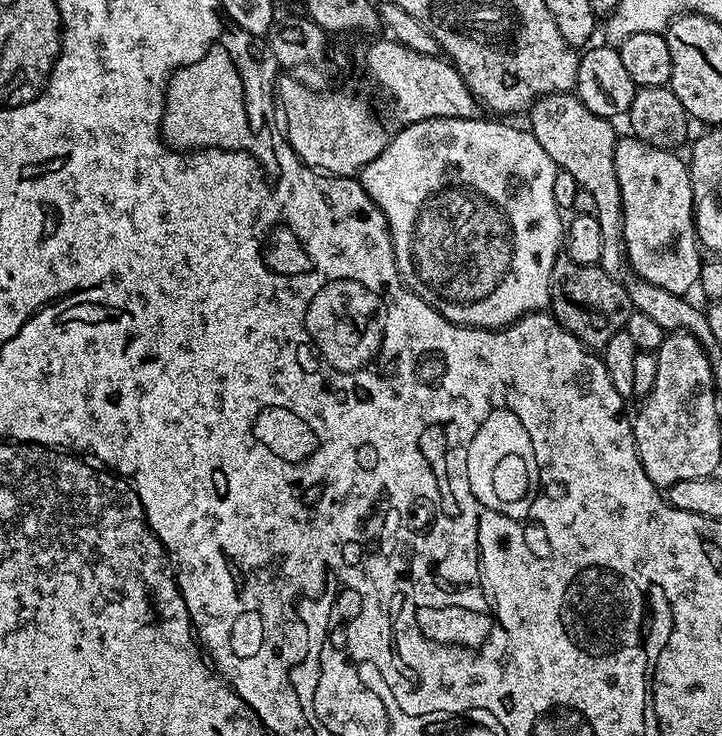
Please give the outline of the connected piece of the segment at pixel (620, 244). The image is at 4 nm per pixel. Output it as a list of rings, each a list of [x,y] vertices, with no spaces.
[[[555,92],[549,96],[541,96],[532,105],[530,109],[531,116],[530,131],[532,137],[538,142],[538,146],[542,146],[542,150],[546,150],[546,154],[550,154],[550,158],[556,163],[557,169],[569,172],[580,190],[594,196],[594,201],[597,203],[595,215],[598,218],[598,226],[602,229],[602,254],[600,255],[598,267],[607,276],[619,277],[621,275],[620,271],[625,271],[626,257],[624,254],[622,196],[618,186],[618,174],[614,170],[614,150],[616,149],[618,133],[612,129],[613,121],[609,117],[594,114],[580,101],[579,96],[567,92]]]

